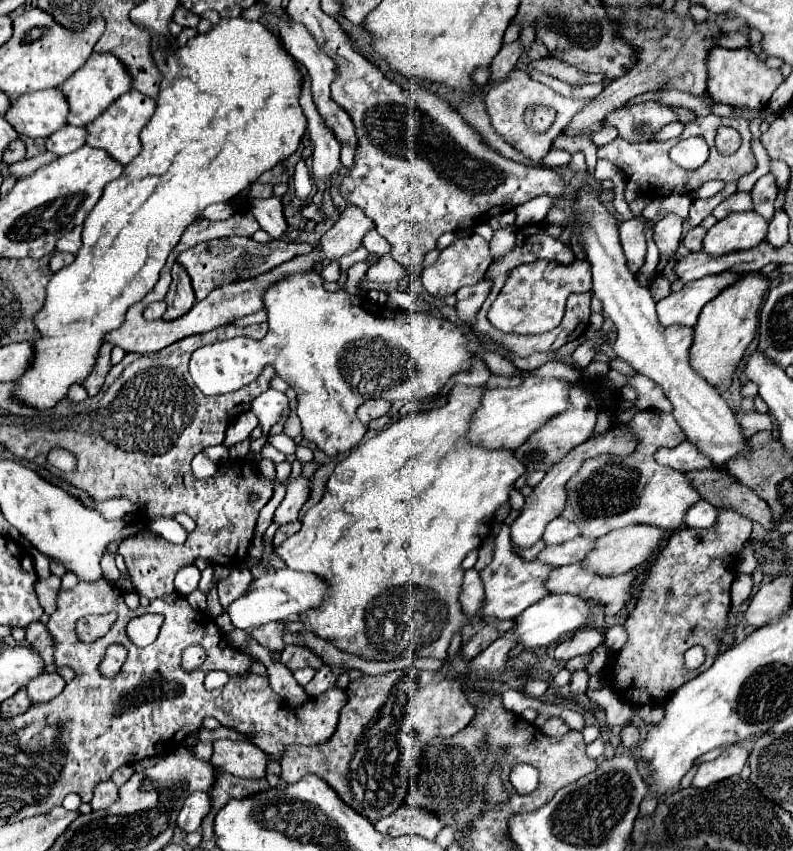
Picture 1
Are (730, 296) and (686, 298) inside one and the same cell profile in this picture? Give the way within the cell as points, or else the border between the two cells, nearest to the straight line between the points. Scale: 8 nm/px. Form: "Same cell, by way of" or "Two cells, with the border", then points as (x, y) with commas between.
Two cells, with the border (694, 328), (696, 327), (701, 309), (706, 304), (709, 304), (709, 301), (715, 299), (725, 287), (728, 287), (728, 284), (740, 278), (740, 274)

